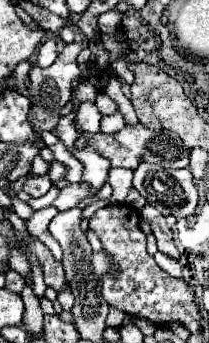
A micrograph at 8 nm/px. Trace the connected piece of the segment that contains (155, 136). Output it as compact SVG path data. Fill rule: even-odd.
M142 124L134 126L134 128L124 128L118 134L80 134L76 140L78 148L94 148L98 154L104 154L104 158L110 160L112 166L118 168L138 168L142 162L150 162L150 164L158 164L162 168L188 168L190 164L190 150L184 146L184 142L174 134L174 132L164 132L164 130L150 130Z

